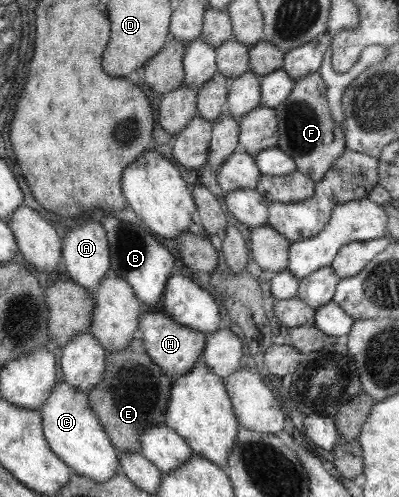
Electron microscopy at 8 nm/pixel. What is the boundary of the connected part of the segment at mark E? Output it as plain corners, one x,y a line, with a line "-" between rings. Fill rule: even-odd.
140,338
131,340
127,347
107,352
105,366
102,381
88,392
91,409
119,452
141,453
139,438
142,432
166,422
172,381
150,359

